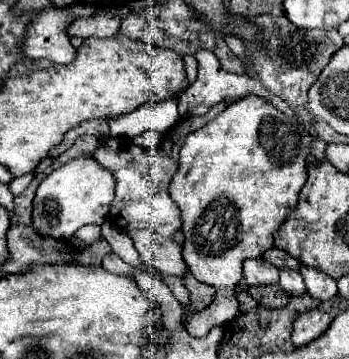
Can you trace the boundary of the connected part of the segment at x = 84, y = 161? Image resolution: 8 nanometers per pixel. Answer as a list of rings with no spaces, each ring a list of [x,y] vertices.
[[[91,156],[75,158],[53,170],[37,188],[33,200],[33,228],[41,236],[69,240],[85,224],[103,224],[113,200],[115,180]]]

